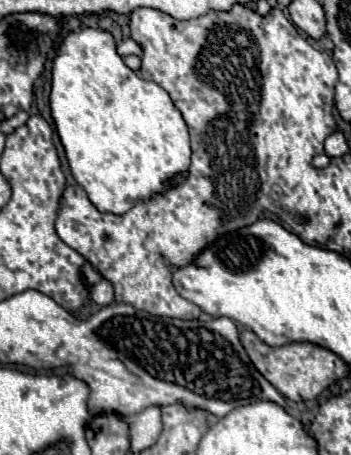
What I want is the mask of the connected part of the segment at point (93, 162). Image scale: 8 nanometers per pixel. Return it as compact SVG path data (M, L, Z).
M80 28L76 32L68 32L58 44L52 60L50 110L72 176L100 212L128 212L134 202L158 194L164 190L168 178L186 172L190 166L192 152L188 128L170 96L158 84L148 82L130 70L116 52L112 34L102 28Z

